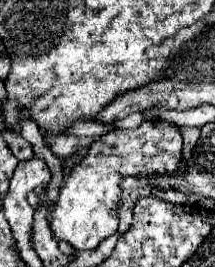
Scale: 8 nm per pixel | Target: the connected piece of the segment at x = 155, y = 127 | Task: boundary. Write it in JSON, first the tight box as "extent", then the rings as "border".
{"extent":[50,122,182,250],"border":[[[142,122],[136,130],[116,130],[98,140],[94,140],[86,152],[86,156],[74,166],[74,170],[64,180],[60,188],[60,196],[54,204],[54,212],[50,216],[50,230],[54,240],[68,242],[74,250],[96,250],[98,244],[112,236],[118,230],[118,216],[116,206],[122,194],[120,180],[124,176],[158,176],[158,174],[172,174],[178,170],[182,160],[182,136],[178,126],[170,122]]]}

